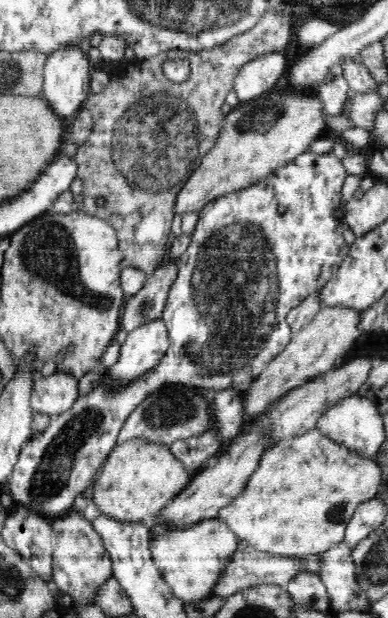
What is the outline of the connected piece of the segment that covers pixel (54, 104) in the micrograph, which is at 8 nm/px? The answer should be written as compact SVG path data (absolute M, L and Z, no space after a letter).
M78 47L57 48L45 61L41 97L60 118L72 117L78 109L83 108L83 103L90 93L90 77L90 61L86 53L82 53Z

